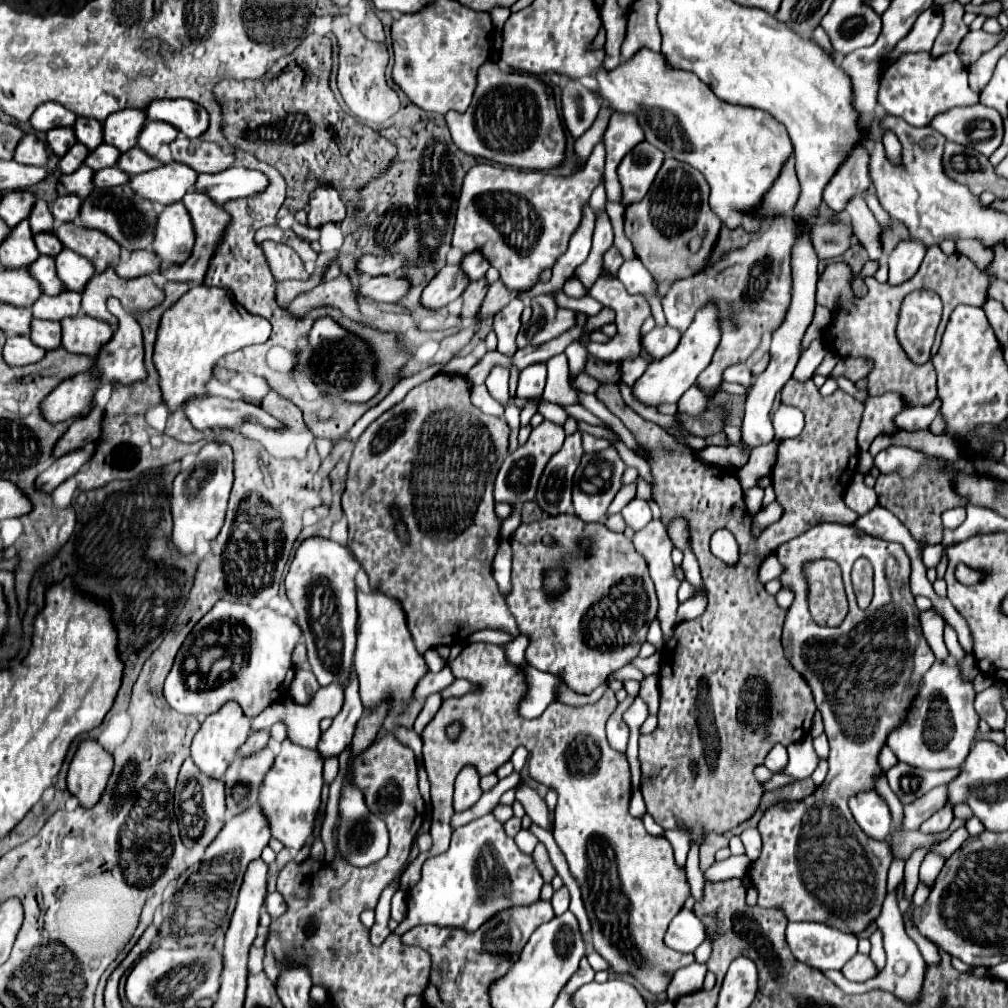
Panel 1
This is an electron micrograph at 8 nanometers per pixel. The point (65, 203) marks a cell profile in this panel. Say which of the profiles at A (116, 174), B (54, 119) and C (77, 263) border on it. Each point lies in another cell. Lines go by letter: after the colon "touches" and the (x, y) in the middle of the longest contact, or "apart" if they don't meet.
A: apart
B: apart
C: apart

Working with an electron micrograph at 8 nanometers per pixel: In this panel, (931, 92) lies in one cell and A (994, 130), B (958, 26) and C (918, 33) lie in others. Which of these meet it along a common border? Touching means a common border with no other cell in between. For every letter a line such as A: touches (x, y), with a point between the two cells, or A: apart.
A: touches (950, 108)
B: touches (940, 54)
C: touches (907, 53)

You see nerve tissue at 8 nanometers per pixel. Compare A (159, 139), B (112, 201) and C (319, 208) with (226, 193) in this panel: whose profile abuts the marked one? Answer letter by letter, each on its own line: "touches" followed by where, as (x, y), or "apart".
A: apart
B: apart
C: apart

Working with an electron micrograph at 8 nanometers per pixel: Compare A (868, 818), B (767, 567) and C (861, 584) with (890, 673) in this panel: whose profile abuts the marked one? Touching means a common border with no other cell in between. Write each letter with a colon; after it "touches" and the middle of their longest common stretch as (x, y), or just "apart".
A: touches (854, 817)
B: touches (780, 564)
C: touches (873, 582)

